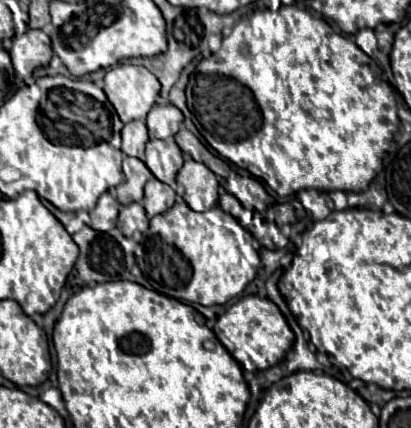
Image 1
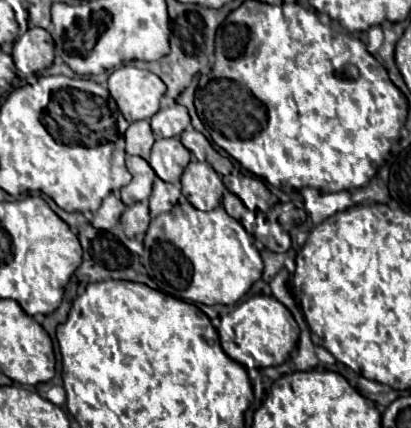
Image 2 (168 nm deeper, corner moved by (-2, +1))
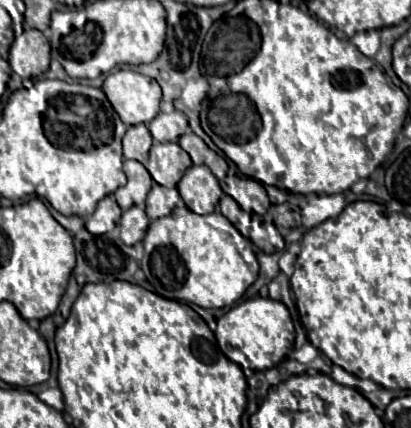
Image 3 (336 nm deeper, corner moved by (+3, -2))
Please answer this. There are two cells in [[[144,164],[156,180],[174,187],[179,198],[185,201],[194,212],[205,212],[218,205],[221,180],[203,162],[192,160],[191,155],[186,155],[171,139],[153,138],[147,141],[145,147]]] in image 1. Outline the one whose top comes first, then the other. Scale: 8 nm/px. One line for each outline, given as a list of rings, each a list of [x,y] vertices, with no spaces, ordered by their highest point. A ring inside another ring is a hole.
[[[153,138],[147,141],[144,164],[156,180],[176,187],[176,177],[184,163],[184,152],[171,139]]]
[[[184,155],[183,166],[176,177],[176,194],[194,212],[205,212],[218,205],[221,180],[203,162]]]

